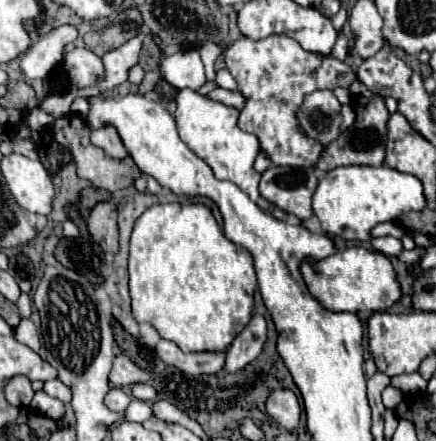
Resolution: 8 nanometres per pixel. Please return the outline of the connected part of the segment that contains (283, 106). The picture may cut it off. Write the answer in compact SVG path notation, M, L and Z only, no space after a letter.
M273 34L263 40L239 38L225 52L227 70L239 84L245 96L245 108L239 114L239 128L259 138L261 148L269 154L275 166L313 166L323 154L323 144L303 134L299 126L299 106L309 92L325 88L349 88L357 76L345 62L333 56L321 56L303 50L293 38Z

